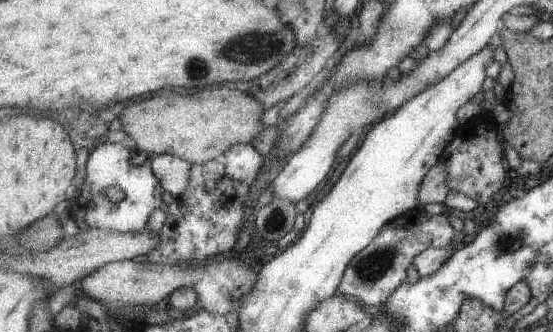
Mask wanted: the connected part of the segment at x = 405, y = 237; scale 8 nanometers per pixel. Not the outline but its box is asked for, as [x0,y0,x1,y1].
[339,206,454,306]

